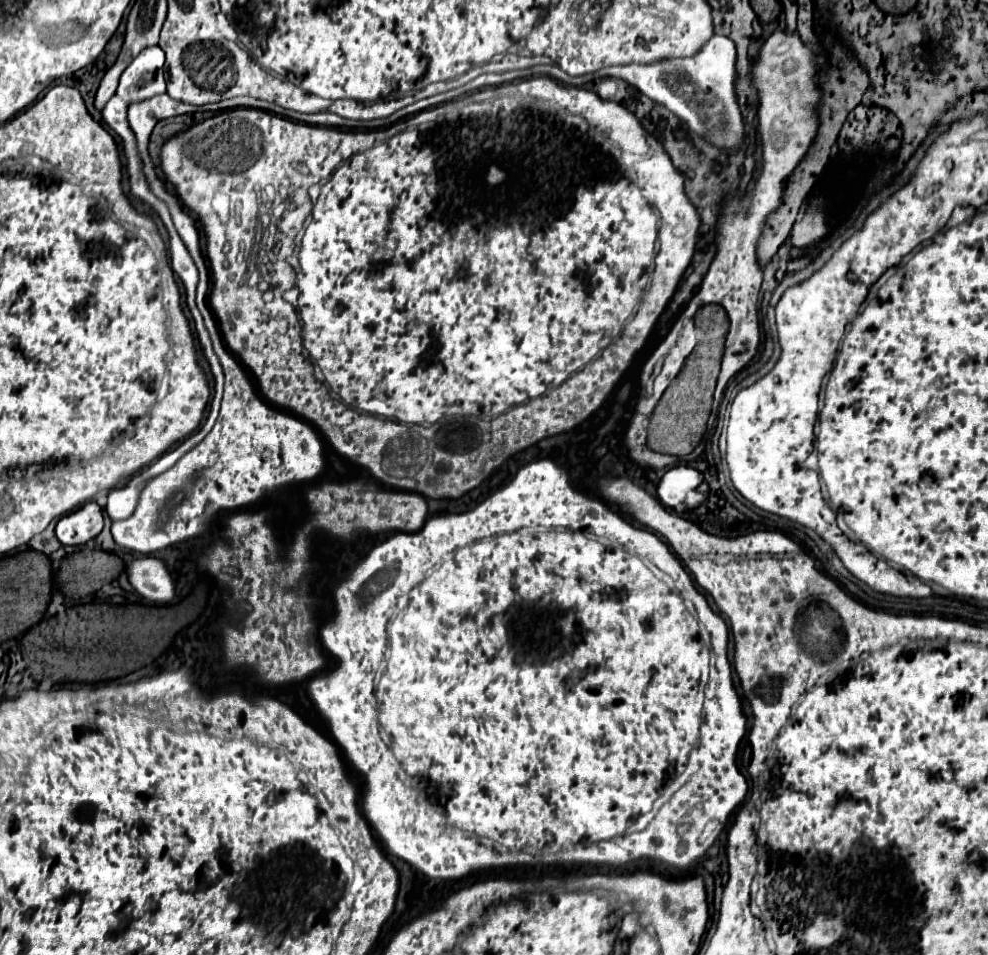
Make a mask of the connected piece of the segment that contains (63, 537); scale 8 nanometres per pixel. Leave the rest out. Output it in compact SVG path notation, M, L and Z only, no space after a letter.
M95 501L65 515L57 523L57 539L63 545L83 545L95 539L103 529L103 511Z

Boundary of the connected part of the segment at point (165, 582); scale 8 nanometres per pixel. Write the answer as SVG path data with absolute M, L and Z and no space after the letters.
M141 557L127 563L125 567L127 579L133 589L141 597L155 603L169 603L171 599L175 599L175 585L169 571L165 569L165 563L155 557Z

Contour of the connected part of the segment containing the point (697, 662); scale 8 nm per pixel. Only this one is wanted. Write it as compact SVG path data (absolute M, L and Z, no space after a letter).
M541 459L541 461L525 465L523 469L519 469L519 473L515 475L515 479L511 483L494 490L486 499L477 504L474 509L456 514L435 515L428 519L427 523L419 531L415 531L415 533L395 533L395 535L391 535L387 541L377 545L361 563L357 563L349 571L349 575L345 579L341 579L333 587L331 603L333 603L333 613L331 613L331 617L327 617L323 621L319 635L321 635L321 641L323 641L321 645L329 653L329 659L333 661L331 667L335 667L335 669L331 669L327 673L319 673L317 675L319 681L317 683L313 681L309 685L311 699L315 701L317 709L321 711L321 715L329 721L331 733L333 733L335 741L343 749L343 755L345 755L347 763L353 767L355 775L361 781L363 813L365 813L367 821L371 823L371 827L377 831L379 839L383 841L385 851L389 851L391 855L407 861L409 865L413 865L415 869L419 869L427 877L433 877L433 879L461 879L461 877L467 877L469 873L473 873L477 869L517 865L517 863L523 863L523 865L527 865L527 863L590 864L601 866L615 865L615 867L619 867L619 865L627 865L627 863L641 861L641 859L657 859L657 861L663 861L667 865L685 869L685 867L691 867L713 845L713 841L719 837L719 833L722 833L726 828L729 817L745 801L747 781L745 781L745 777L737 769L737 749L739 749L739 743L741 743L743 735L747 733L747 719L743 715L741 699L739 699L739 695L737 695L737 691L733 687L733 681L731 681L731 665L727 661L729 633L727 633L727 625L725 625L723 617L709 607L705 595L701 595L695 589L692 576L683 569L681 561L669 551L669 547L655 533L647 533L643 529L633 527L627 519L623 519L623 515L619 511L615 511L613 507L607 507L607 503L591 497L579 485L573 485L573 481L569 477L569 471L559 467L559 465L555 465L551 459Z

